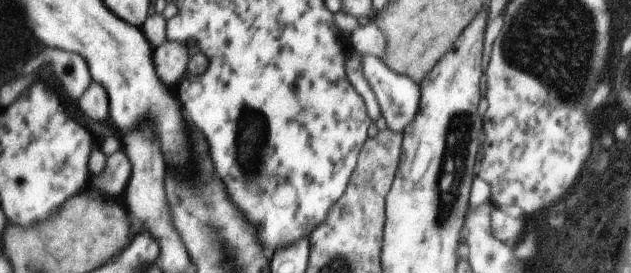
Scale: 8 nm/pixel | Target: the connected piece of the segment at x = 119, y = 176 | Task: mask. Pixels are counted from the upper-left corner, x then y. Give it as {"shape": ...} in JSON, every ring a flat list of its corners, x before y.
{"shape":[[120,150,118,154,108,158,108,166,104,174,94,180,94,186,104,198,120,198,130,184,132,172,132,160,126,156,124,150]]}

